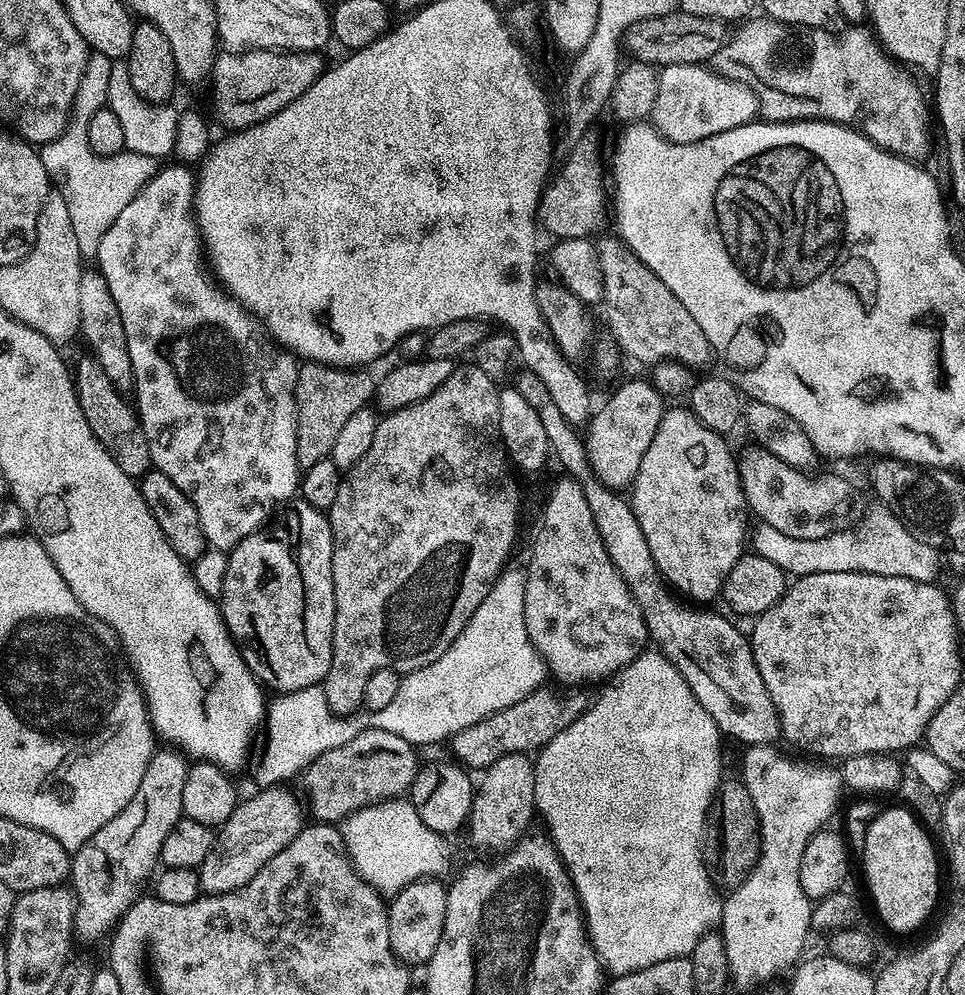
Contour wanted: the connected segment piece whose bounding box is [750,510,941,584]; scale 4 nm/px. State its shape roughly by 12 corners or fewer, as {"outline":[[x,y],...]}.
{"outline":[[893,512],[828,536],[759,523],[751,551],[789,577],[939,581],[940,552]]}

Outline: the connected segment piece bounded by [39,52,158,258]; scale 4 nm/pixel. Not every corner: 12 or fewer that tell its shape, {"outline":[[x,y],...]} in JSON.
{"outline":[[89,55],[64,132],[39,149],[84,258],[156,177],[158,160],[99,156],[86,126],[112,60]]}

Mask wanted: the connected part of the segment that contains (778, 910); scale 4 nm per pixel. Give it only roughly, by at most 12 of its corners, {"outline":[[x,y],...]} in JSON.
{"outline":[[758,744],[742,788],[760,856],[723,897],[736,972],[791,969],[812,928],[802,850],[839,771]]}

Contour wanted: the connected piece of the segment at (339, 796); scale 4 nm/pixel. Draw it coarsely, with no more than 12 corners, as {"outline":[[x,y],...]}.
{"outline":[[365,726],[304,769],[307,807],[340,822],[403,797],[406,738]]}

